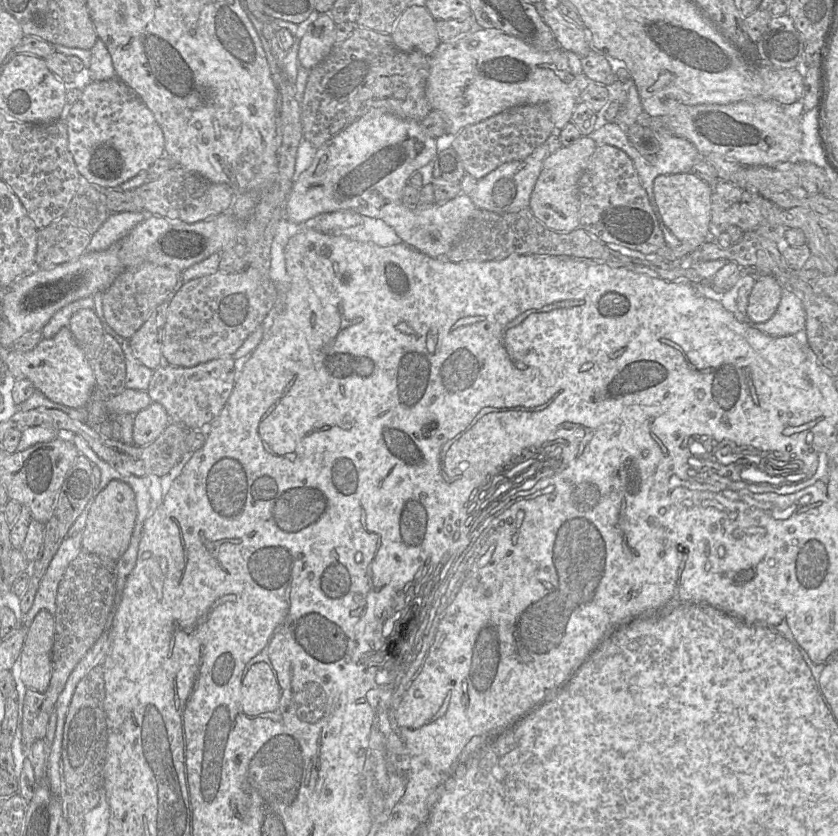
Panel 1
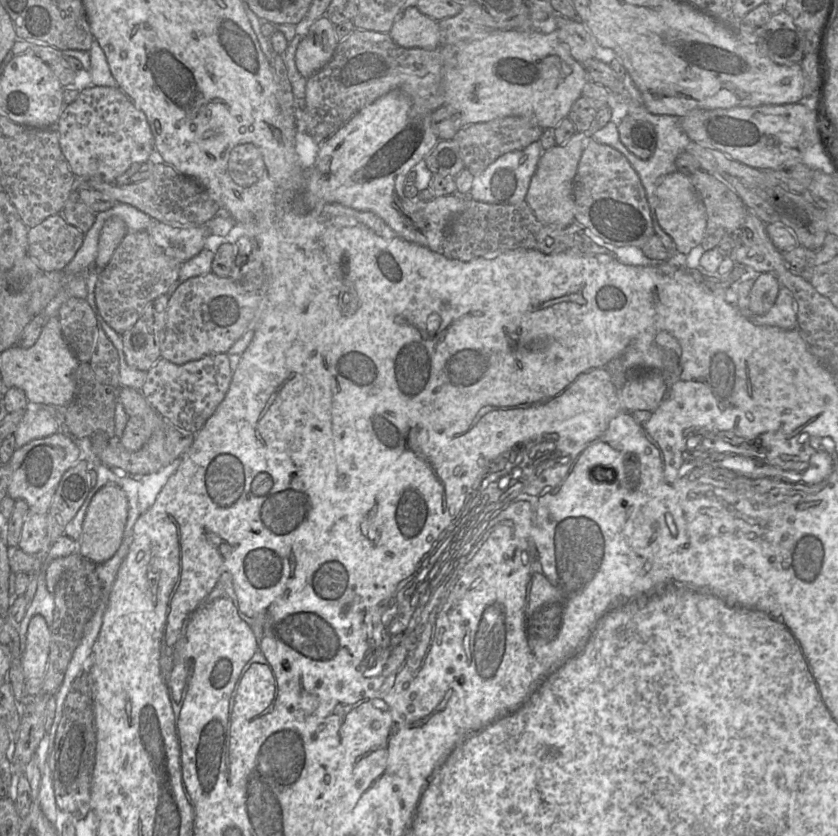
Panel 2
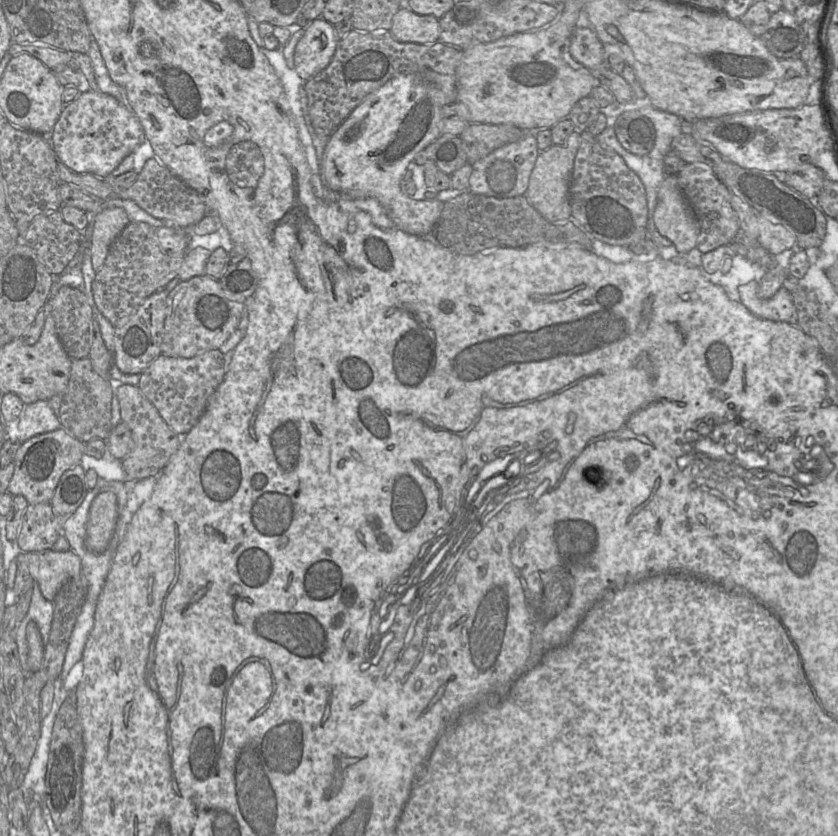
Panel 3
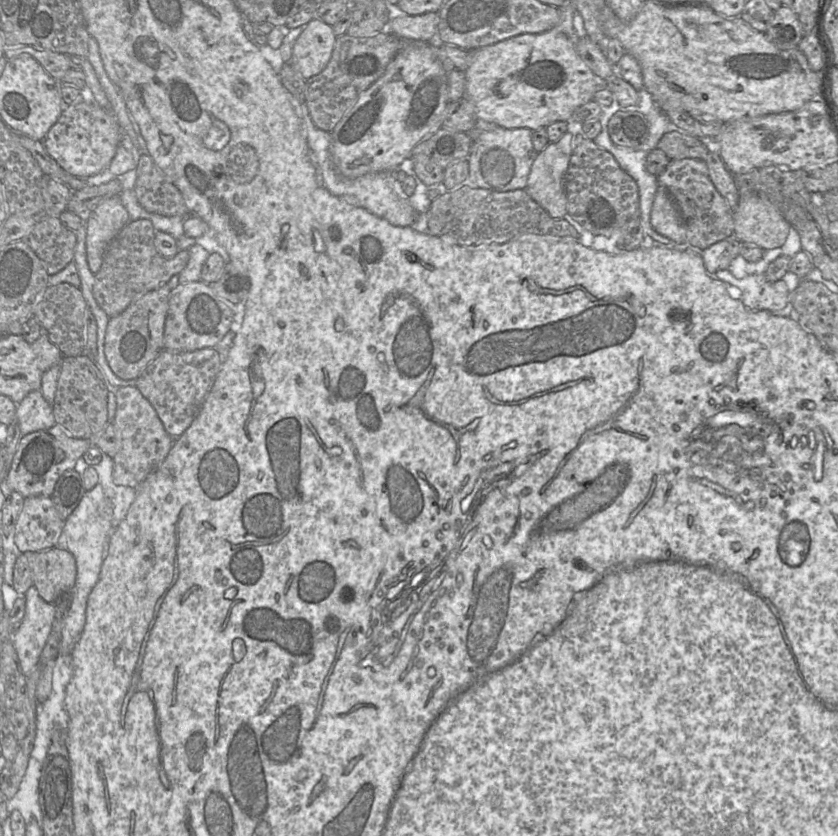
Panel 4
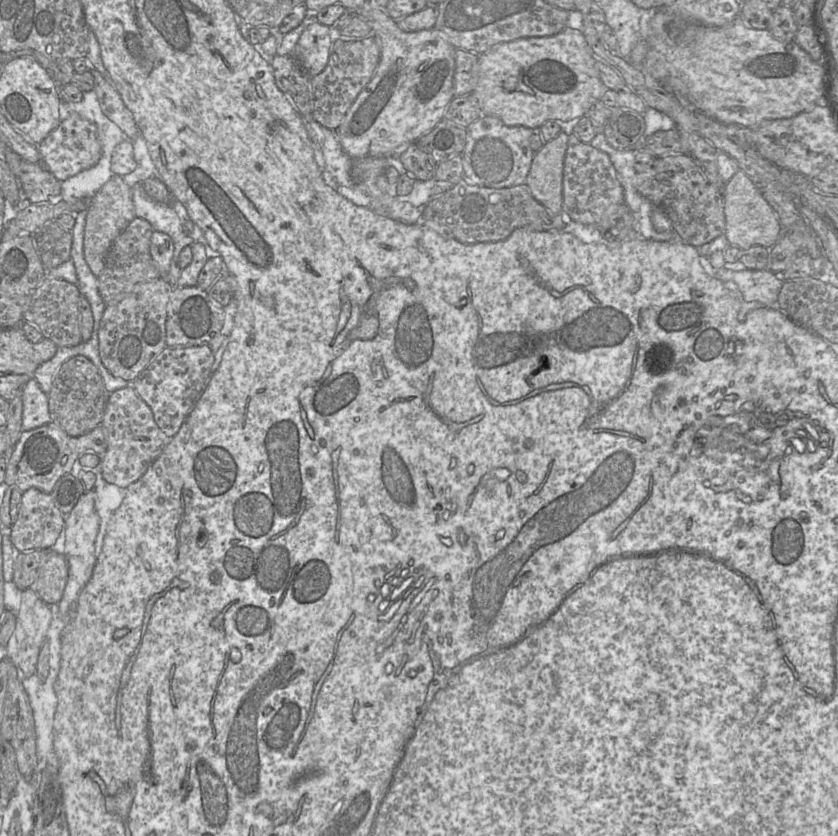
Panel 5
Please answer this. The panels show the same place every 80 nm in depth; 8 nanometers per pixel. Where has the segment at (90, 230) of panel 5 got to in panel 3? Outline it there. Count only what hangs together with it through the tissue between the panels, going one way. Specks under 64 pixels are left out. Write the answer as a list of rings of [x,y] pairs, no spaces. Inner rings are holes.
[[[119,207],[105,208],[96,215],[91,235],[91,260],[95,272],[101,269],[112,243],[129,223],[127,213]]]

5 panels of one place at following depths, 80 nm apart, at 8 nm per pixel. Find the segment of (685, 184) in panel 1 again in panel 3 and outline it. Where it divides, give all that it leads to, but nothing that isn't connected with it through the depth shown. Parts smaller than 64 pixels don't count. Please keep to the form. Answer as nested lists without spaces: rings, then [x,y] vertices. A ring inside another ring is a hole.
[[[667,175],[659,188],[654,223],[660,234],[672,241],[679,254],[697,247],[700,226],[676,175]]]

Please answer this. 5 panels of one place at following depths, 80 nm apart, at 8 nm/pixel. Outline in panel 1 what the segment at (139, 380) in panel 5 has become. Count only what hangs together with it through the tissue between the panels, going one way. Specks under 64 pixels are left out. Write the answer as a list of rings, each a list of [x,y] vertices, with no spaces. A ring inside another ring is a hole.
[[[232,357],[214,359],[193,367],[174,367],[163,363],[153,370],[146,392],[152,402],[157,402],[164,407],[171,420],[170,423],[180,423],[190,430],[198,430],[206,429],[209,423],[219,415],[233,391],[235,382],[236,372]]]

